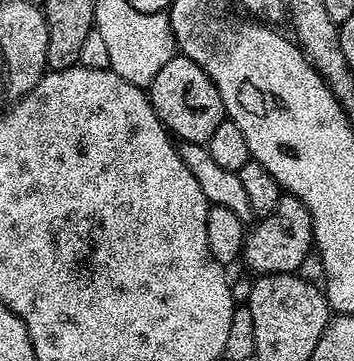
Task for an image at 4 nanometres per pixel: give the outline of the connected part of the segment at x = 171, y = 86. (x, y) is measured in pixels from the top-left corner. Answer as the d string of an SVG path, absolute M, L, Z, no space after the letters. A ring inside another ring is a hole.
M176 54L157 71L149 85L149 95L159 121L166 126L172 137L180 141L206 144L209 138L213 138L213 130L217 130L225 118L221 94L209 74L197 66L197 62L182 54Z

